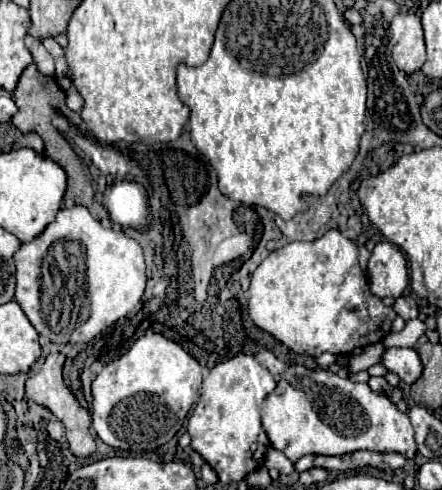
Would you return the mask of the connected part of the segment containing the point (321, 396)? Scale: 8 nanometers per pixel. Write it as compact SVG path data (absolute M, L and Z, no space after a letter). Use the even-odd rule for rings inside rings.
M289 366L283 378L277 382L275 390L265 398L261 406L263 430L273 448L281 450L291 462L297 462L305 454L323 456L343 456L357 450L377 450L377 452L401 452L413 458L417 444L413 440L413 426L407 414L399 412L389 396L375 394L369 384L357 384L331 370L309 370L305 366Z

